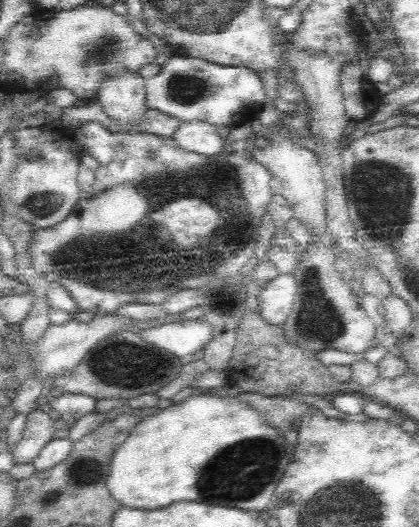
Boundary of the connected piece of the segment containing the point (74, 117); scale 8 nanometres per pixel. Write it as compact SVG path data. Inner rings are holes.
M98 100L64 108L60 120L62 120L62 128L76 128L78 130L78 128L82 128L82 124L98 122L110 132L120 132L120 124L104 112L104 108L98 104Z

